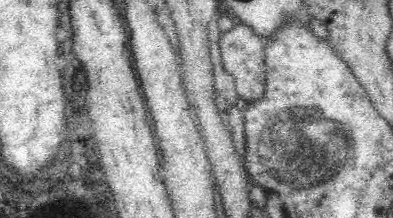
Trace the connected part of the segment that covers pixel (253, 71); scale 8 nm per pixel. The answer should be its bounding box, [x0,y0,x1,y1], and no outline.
[219,20,266,105]

